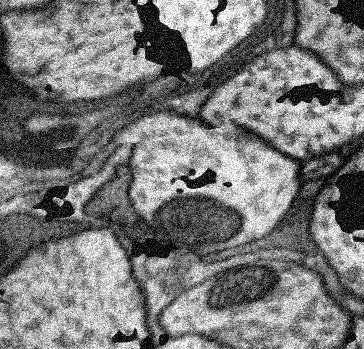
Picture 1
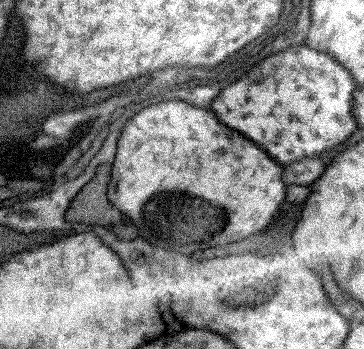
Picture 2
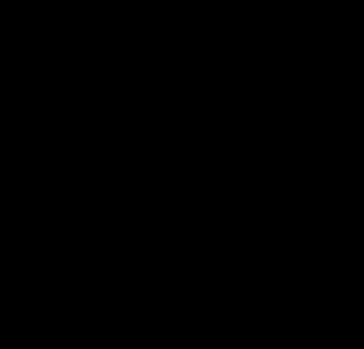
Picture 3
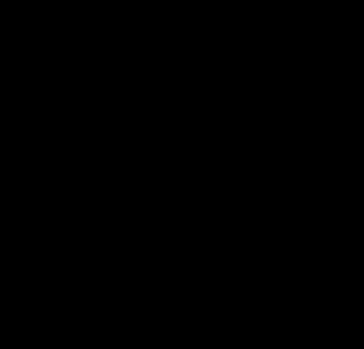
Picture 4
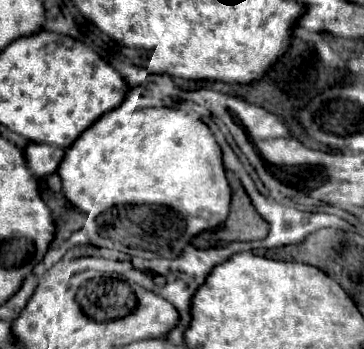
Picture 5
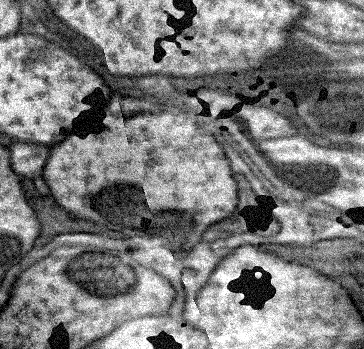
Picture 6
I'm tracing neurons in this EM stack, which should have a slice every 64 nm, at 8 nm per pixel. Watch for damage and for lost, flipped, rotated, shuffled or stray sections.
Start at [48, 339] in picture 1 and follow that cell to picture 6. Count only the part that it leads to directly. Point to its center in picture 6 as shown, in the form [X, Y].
[269, 322]

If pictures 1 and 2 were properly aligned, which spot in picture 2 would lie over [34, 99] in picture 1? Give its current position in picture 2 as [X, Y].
[43, 98]

